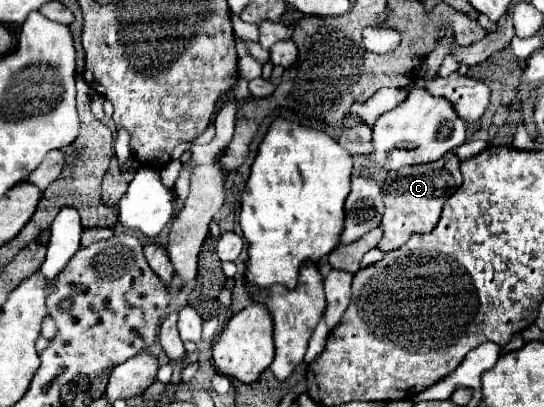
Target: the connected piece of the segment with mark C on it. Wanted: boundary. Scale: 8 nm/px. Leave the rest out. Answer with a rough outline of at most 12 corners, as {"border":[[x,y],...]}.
{"border":[[459,156],[391,172],[379,250],[427,234],[463,182]]}

